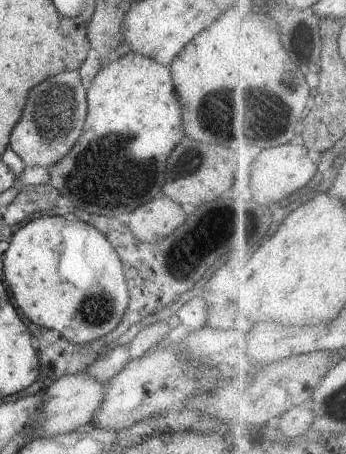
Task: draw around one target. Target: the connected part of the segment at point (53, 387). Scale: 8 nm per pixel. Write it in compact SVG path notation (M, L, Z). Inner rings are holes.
M88 371L75 375L64 375L48 385L44 390L41 414L31 423L29 435L34 438L51 437L73 433L80 426L93 420L93 414L102 406L105 384L94 378Z

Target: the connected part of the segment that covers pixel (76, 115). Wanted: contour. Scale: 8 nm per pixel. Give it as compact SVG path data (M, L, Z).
M76 70L56 74L28 94L24 114L16 123L16 128L12 129L8 143L8 147L25 162L26 167L38 165L50 168L60 162L60 158L64 158L78 142L87 117L87 89L87 84L82 82Z

